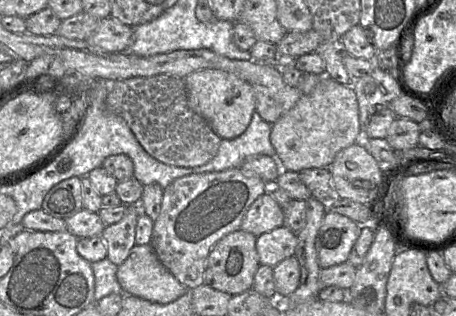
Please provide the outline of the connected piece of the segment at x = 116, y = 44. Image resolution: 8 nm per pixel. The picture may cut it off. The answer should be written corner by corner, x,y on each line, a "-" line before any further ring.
109,16
101,19
98,27
86,41
107,52
128,51
133,41
134,29

